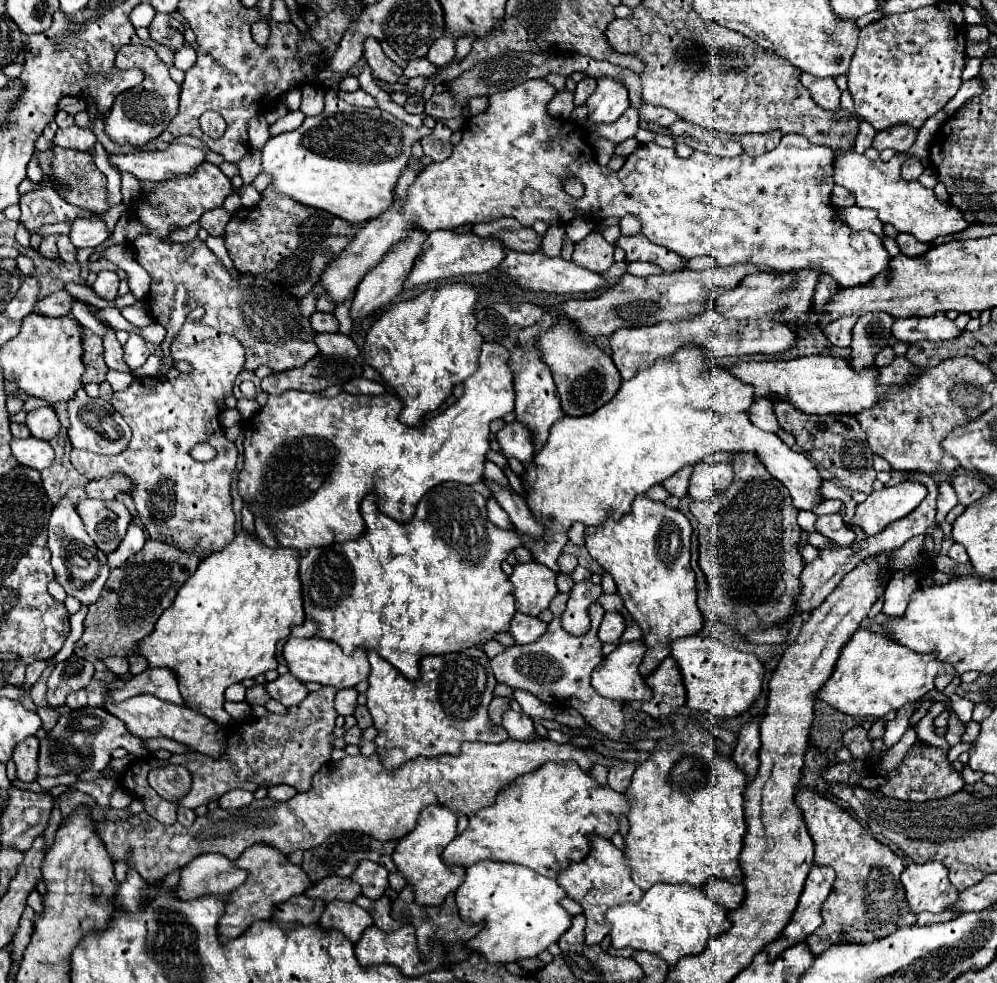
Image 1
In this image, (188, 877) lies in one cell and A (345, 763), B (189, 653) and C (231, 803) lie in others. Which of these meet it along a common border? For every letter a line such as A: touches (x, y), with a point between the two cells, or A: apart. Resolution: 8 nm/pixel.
A: touches (207, 853)
B: apart
C: apart

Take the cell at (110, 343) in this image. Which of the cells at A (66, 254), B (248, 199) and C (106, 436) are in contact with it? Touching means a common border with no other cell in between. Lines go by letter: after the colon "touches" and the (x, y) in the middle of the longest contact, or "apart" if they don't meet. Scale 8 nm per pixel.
A: apart
B: apart
C: apart

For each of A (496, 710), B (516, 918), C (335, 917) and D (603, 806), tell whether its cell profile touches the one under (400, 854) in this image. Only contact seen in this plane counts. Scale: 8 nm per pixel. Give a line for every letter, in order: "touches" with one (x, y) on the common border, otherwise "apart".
A: apart
B: touches (462, 881)
C: apart
D: touches (447, 861)

